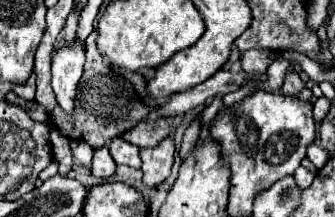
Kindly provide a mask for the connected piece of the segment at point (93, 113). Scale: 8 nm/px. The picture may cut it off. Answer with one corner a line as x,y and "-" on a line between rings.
96,29
86,39
86,64
84,64
84,74
78,86
78,96
76,96
76,112
72,116
64,114
60,106
54,110
54,122
58,130
70,138
70,140
80,140
86,142
94,148
104,146
108,140
124,134
130,130
136,122
144,120
148,116
148,106
140,100
138,92
134,90
134,84
128,82
124,76
114,72
108,64
100,60
97,40
98,32

